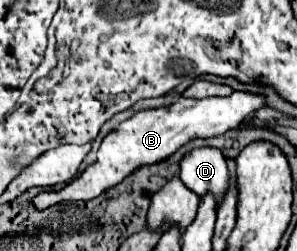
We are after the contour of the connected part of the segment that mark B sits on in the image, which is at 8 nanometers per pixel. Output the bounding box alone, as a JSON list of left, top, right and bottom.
[32,92,264,210]

